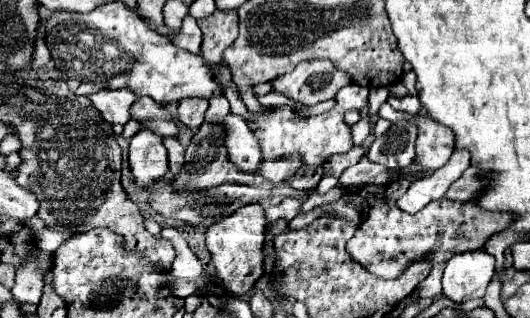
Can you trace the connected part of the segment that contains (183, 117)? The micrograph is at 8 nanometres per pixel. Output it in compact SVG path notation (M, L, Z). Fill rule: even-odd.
M186 97L186 99L180 101L180 105L178 105L178 119L196 133L196 129L198 129L200 123L204 121L206 109L208 109L208 101L196 99L196 97Z

